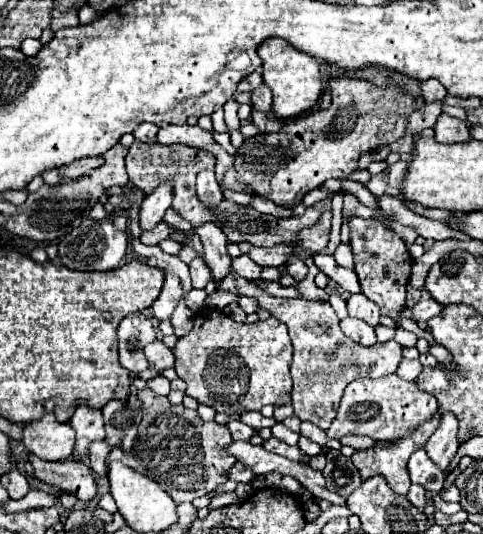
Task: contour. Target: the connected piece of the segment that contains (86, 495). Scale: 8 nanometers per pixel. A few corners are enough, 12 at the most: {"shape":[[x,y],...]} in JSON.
{"shape":[[28,455],[40,481],[90,501],[96,481],[80,461]]}

